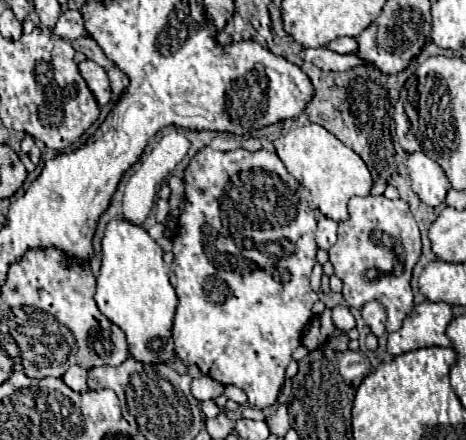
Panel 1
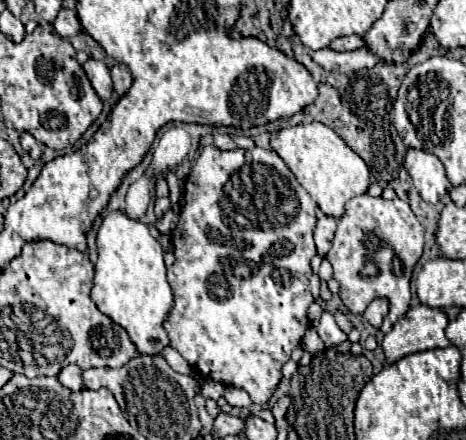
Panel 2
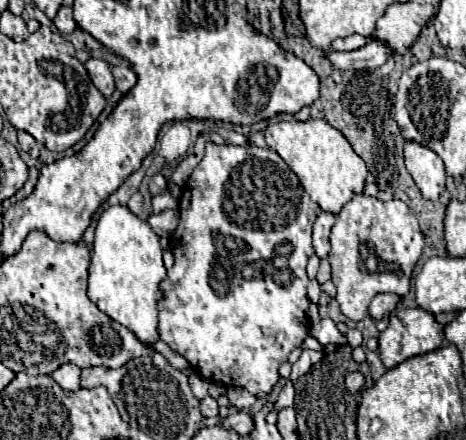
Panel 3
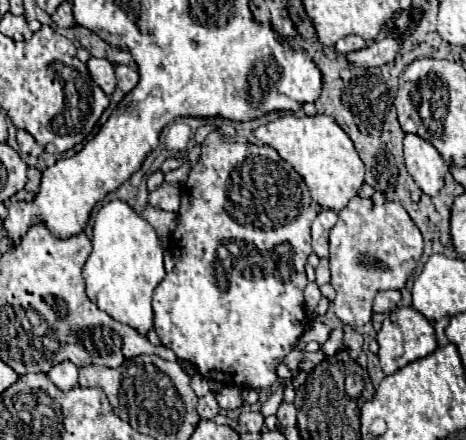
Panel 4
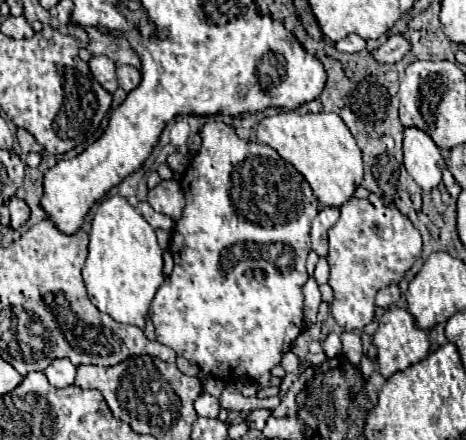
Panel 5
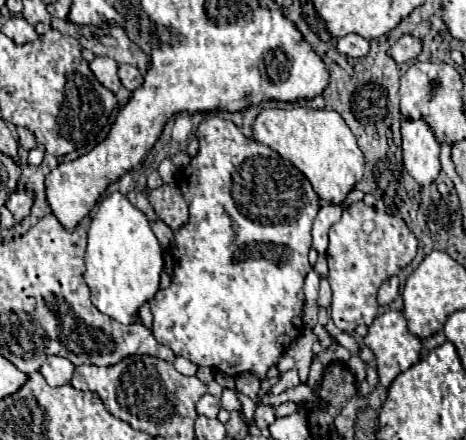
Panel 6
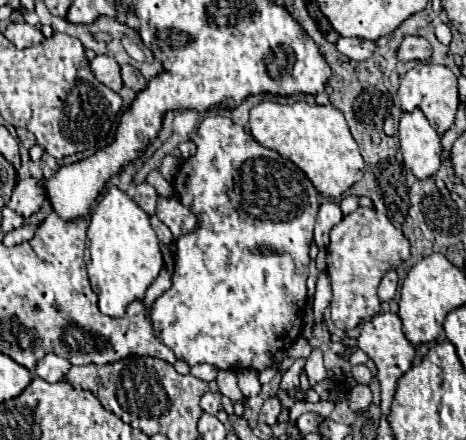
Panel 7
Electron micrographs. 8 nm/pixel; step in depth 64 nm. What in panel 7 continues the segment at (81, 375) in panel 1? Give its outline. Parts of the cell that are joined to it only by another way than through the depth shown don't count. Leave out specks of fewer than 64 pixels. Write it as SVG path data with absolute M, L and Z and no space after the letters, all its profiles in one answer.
M46 354L46 356L34 366L32 374L38 376L38 378L42 378L42 380L46 380L46 382L56 382L56 380L62 380L62 378L66 376L66 372L68 372L70 366L72 366L72 364L70 364L68 360L56 356L56 354Z

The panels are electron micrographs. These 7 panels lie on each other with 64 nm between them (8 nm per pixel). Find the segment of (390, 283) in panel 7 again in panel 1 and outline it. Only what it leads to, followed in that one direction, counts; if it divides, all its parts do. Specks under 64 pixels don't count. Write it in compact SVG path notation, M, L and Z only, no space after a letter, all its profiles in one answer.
M374 300L374 302L368 302L364 308L362 308L362 318L364 322L370 326L370 330L380 336L384 334L384 324L386 324L386 310L384 310L384 304Z

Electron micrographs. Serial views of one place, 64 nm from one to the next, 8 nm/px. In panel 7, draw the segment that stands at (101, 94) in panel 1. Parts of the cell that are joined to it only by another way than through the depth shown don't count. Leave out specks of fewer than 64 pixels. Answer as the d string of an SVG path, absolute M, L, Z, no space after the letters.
M96 56L90 62L90 68L94 72L94 76L108 88L112 88L114 92L122 90L122 76L120 76L120 66L112 56Z

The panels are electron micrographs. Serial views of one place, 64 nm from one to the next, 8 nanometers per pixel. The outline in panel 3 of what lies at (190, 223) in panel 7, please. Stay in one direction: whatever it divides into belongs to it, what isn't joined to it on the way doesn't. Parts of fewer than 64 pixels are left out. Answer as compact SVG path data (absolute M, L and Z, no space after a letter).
M166 188L162 194L152 196L152 208L154 212L164 212L164 210L176 210L178 208L178 200L170 194L170 190Z

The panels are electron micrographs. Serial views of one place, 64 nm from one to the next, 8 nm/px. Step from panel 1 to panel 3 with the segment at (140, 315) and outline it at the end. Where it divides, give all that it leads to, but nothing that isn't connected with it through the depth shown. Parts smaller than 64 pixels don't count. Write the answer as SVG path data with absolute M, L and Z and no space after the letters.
M108 206L96 226L94 254L88 266L88 298L112 320L132 330L138 340L152 344L158 338L156 302L160 298L158 284L164 276L162 246L150 224L130 212L128 206Z

